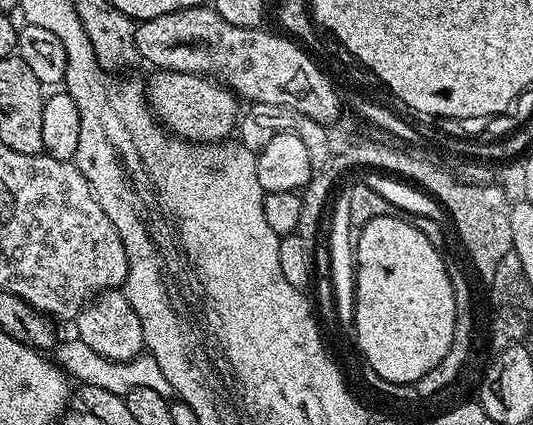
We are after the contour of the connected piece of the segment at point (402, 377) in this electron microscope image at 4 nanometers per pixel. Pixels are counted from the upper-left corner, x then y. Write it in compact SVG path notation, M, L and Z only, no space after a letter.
M401 215L373 218L362 227L361 232L355 237L355 266L356 282L361 291L359 312L357 312L359 325L355 329L355 335L357 335L356 348L365 356L366 363L369 364L383 380L390 381L397 385L412 385L418 381L421 376L427 375L427 371L431 371L432 368L435 368L443 357L447 355L448 348L451 347L452 333L455 331L456 301L452 291L451 279L448 277L447 267L444 265L439 251L428 241L427 233L419 231L411 223L405 222Z

